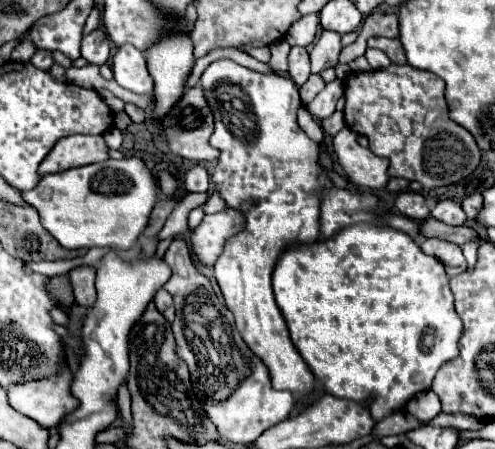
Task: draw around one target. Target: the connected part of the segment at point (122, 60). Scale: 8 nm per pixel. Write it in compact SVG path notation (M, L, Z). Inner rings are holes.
M122 45L116 51L112 63L114 63L112 65L114 79L118 81L120 87L124 87L132 93L138 93L138 95L150 93L154 89L154 85L152 85L154 81L148 73L148 67L146 67L146 57L136 47Z

